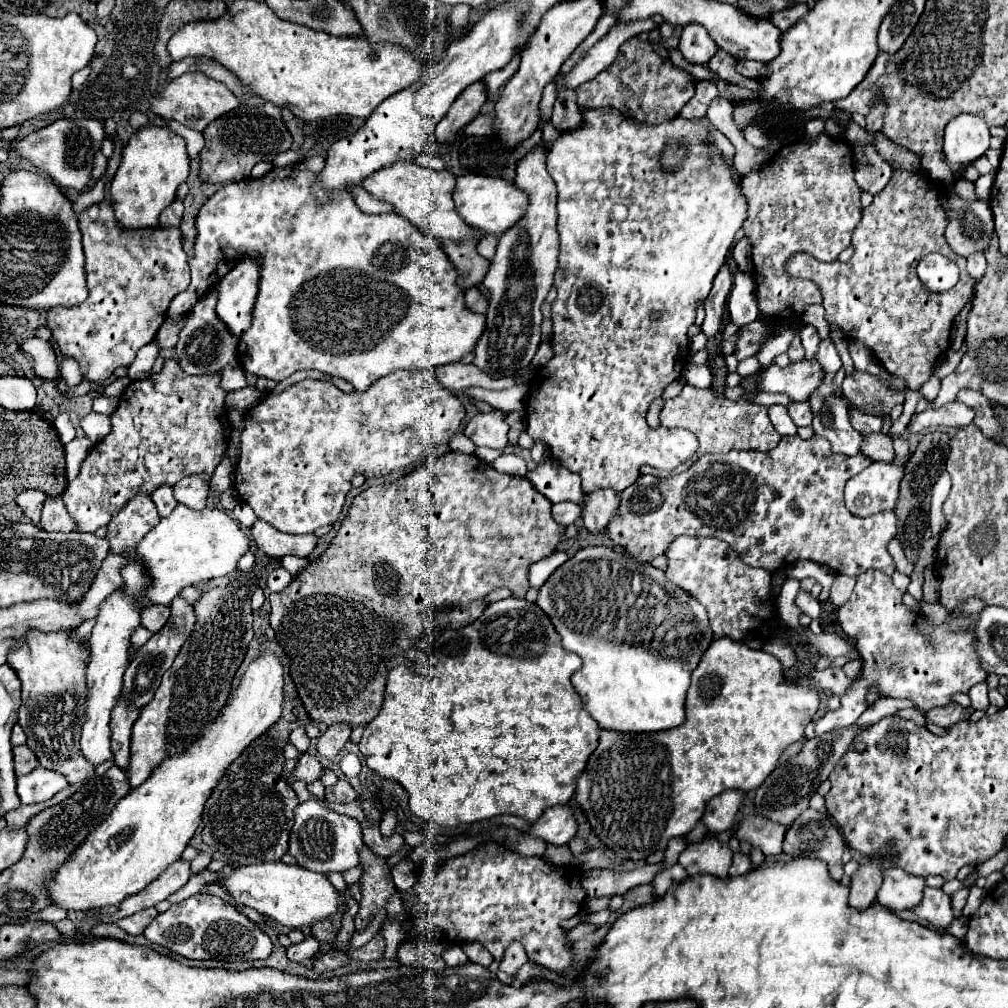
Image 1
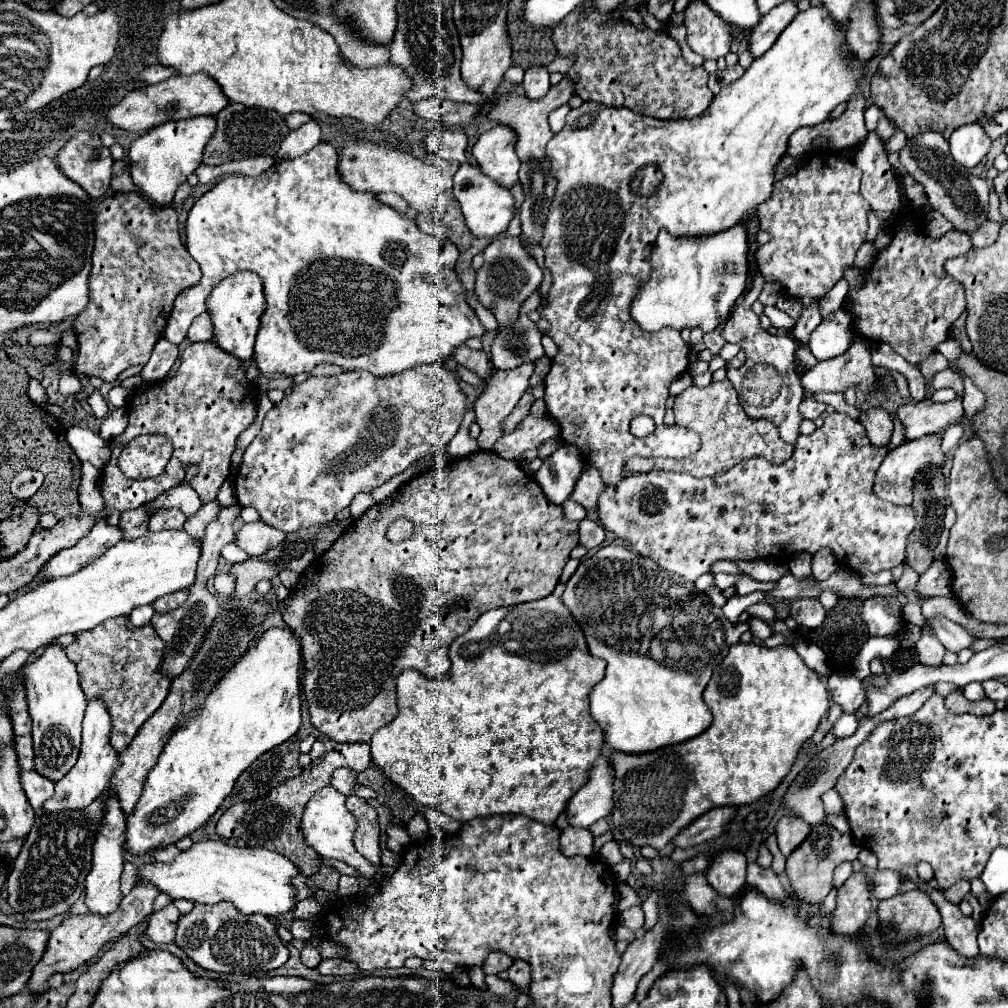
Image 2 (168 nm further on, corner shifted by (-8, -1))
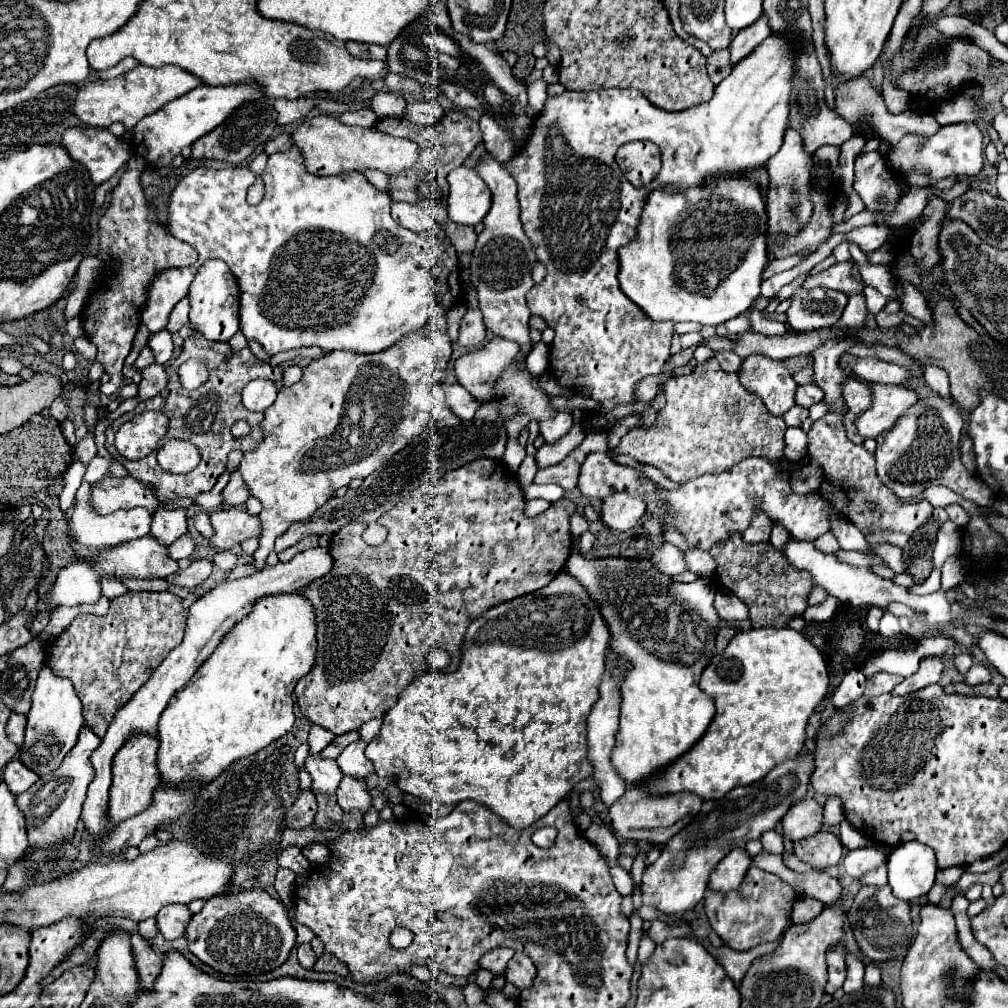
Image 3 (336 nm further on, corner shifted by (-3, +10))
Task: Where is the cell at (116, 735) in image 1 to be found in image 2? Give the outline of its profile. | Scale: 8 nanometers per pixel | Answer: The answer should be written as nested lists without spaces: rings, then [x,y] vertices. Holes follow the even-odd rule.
[[[127,616],[105,620],[93,630],[75,634],[75,642],[65,648],[67,658],[77,666],[79,684],[87,700],[101,698],[111,716],[111,746],[121,752],[129,746],[139,726],[161,706],[169,694],[171,678],[161,674],[165,644],[151,624],[133,626]]]

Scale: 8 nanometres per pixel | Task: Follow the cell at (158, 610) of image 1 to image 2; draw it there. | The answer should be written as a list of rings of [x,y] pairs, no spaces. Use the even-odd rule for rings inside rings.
[[[183,588],[183,590],[179,590],[179,592],[173,592],[171,596],[163,596],[163,598],[155,600],[153,608],[155,608],[157,612],[171,612],[171,610],[179,608],[179,606],[187,600],[187,596],[189,596],[189,590]]]

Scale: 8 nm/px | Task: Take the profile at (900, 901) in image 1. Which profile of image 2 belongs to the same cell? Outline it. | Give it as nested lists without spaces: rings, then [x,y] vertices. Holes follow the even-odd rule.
[[[875,870],[875,874],[869,876],[869,884],[871,884],[873,894],[879,900],[883,900],[883,898],[891,898],[899,894],[901,878],[899,878],[899,872],[895,870]]]

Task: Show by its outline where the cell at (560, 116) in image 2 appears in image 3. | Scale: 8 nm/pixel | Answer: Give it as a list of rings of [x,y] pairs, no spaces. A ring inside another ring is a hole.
[[[542,79],[528,85],[528,101],[530,101],[528,111],[530,111],[530,115],[538,115],[544,107],[546,99],[548,99],[548,93],[546,93],[546,83]]]

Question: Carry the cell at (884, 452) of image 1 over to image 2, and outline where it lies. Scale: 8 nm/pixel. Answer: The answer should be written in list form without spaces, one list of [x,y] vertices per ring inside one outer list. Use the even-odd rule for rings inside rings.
[[[871,406],[871,408],[863,410],[859,416],[859,422],[865,426],[867,438],[871,440],[873,446],[881,448],[881,446],[889,444],[891,434],[893,434],[893,418],[885,408]]]

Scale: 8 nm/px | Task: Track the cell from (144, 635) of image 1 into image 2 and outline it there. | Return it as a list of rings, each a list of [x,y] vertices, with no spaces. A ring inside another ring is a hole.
[[[145,604],[145,606],[137,606],[137,608],[133,608],[131,614],[129,614],[129,618],[131,618],[133,624],[143,626],[143,624],[147,624],[147,620],[151,620],[153,614],[155,614],[153,606],[151,606],[151,604]]]

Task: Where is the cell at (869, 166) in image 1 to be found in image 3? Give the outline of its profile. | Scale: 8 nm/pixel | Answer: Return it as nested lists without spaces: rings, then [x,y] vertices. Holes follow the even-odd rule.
[[[878,151],[856,157],[854,189],[870,211],[892,211],[900,199],[900,183]]]

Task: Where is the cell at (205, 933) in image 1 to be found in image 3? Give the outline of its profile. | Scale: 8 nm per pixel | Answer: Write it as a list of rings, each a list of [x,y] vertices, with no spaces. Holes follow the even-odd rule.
[[[248,889],[210,897],[202,911],[186,925],[188,949],[206,965],[226,975],[268,973],[286,961],[296,943],[296,933],[288,919],[286,907],[266,891]]]

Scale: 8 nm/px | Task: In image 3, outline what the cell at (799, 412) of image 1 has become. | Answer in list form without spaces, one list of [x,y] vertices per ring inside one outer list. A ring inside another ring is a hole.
[[[800,385],[798,391],[796,391],[796,403],[800,407],[806,407],[806,409],[810,405],[822,401],[822,399],[824,399],[824,393],[822,393],[822,389],[818,385]]]

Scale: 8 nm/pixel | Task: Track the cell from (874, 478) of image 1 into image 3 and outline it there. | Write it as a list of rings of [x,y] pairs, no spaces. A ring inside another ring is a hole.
[[[926,397],[918,405],[906,411],[902,419],[886,433],[876,437],[876,469],[884,485],[888,485],[898,497],[916,497],[924,493],[930,485],[946,485],[964,499],[980,507],[990,507],[994,503],[994,493],[982,479],[972,477],[960,461],[960,433],[964,419],[954,407],[952,397]]]

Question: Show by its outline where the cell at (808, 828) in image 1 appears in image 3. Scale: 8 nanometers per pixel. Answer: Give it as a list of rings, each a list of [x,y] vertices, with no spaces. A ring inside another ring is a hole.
[[[816,833],[794,843],[794,855],[806,865],[822,871],[826,867],[838,865],[842,857],[842,843],[834,833]]]

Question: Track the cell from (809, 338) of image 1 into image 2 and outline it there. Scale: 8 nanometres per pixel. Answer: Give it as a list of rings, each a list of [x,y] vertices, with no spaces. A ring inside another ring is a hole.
[[[839,280],[839,284],[835,284],[835,288],[823,300],[823,304],[821,304],[821,316],[825,318],[833,308],[839,310],[843,306],[843,302],[845,302],[845,296],[847,296],[847,280]]]

